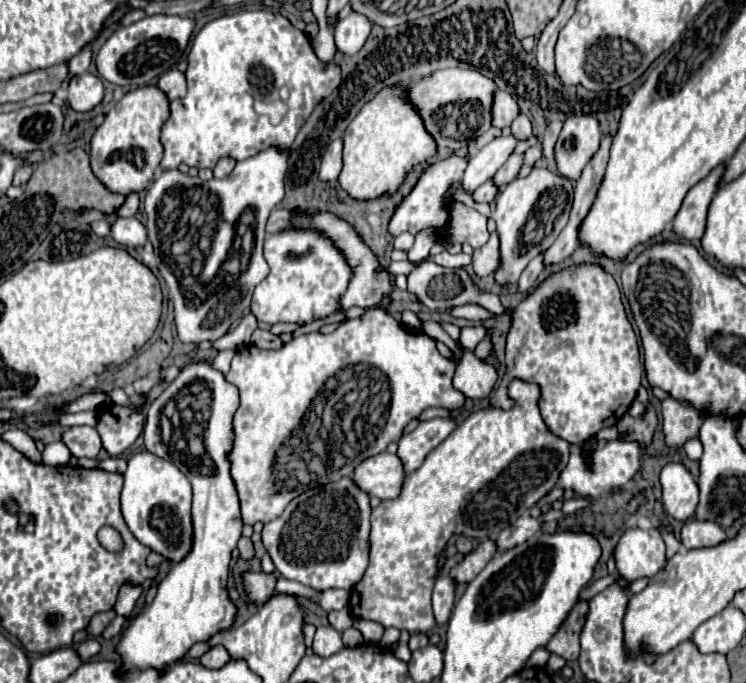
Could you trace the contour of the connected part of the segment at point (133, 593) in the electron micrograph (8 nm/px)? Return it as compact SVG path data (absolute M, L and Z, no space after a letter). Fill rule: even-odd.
M122 586L120 594L118 594L118 602L114 606L116 614L128 618L132 614L132 610L134 610L134 604L136 604L140 592L142 592L140 586Z

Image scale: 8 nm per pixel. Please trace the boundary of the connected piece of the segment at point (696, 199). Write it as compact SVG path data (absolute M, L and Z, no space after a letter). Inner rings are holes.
M726 164L714 168L702 182L688 190L680 212L674 218L674 232L686 240L700 240L706 228L706 216L712 202L712 196L718 192L724 178Z

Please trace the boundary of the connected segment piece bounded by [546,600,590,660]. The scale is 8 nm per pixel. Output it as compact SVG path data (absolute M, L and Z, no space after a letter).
M580 600L576 608L570 612L566 622L554 634L554 638L546 644L546 648L564 660L578 660L580 656L580 632L584 628L584 620L588 616L590 600Z

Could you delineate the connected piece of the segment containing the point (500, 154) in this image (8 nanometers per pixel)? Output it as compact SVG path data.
M498 136L492 142L488 142L474 158L470 158L468 168L464 172L462 188L466 192L474 192L480 184L484 184L488 178L492 178L498 168L508 160L508 156L514 152L518 140L516 136Z

